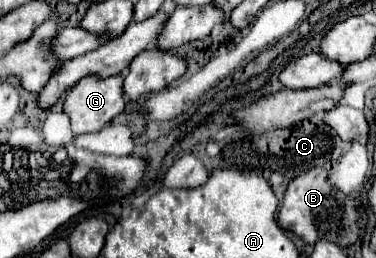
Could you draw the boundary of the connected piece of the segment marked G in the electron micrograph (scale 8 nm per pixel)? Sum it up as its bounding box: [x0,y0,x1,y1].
[63,75,125,135]

